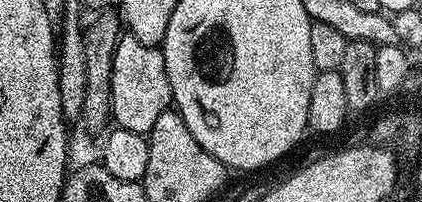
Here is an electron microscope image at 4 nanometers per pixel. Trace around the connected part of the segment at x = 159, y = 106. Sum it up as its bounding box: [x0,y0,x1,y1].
[110,32,172,135]

